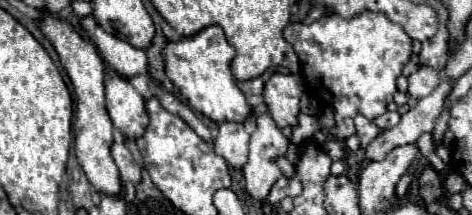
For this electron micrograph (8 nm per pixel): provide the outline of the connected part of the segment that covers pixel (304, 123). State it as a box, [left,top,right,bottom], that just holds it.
[290,113,320,143]

